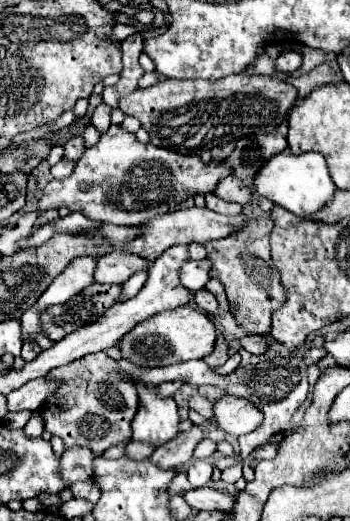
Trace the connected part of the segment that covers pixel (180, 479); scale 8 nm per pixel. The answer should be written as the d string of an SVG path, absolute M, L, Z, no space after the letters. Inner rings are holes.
M179 473L175 479L173 479L173 483L171 483L171 493L173 495L185 495L185 491L191 491L193 487L191 487L191 483L189 483L189 479L187 479L187 473Z

